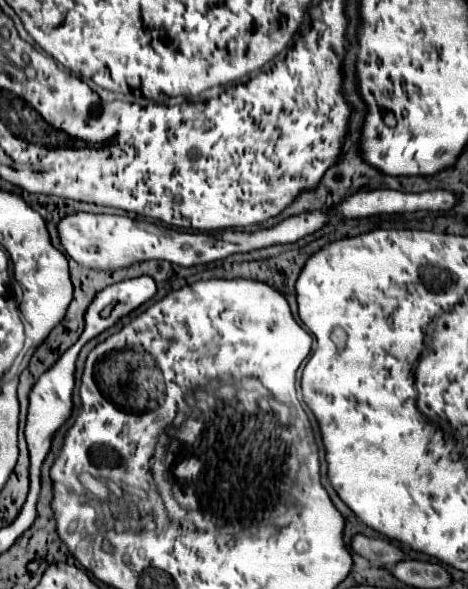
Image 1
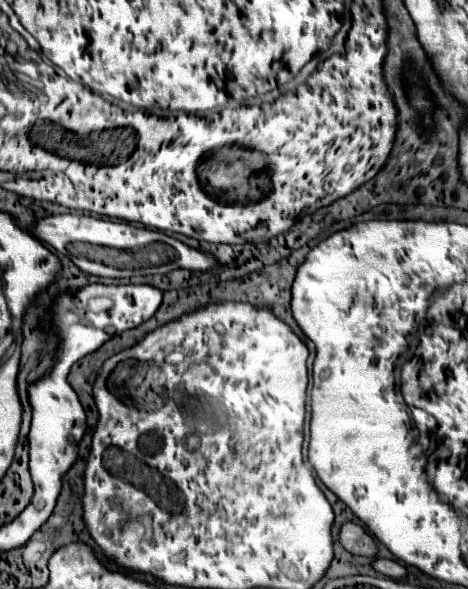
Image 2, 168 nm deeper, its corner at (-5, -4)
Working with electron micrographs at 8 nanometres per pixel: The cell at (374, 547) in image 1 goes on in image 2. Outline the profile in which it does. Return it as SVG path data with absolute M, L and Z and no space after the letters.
M356 522L342 524L340 534L338 534L338 542L352 554L366 556L366 558L374 558L376 556L374 538L368 532L364 532L364 528L358 526Z

